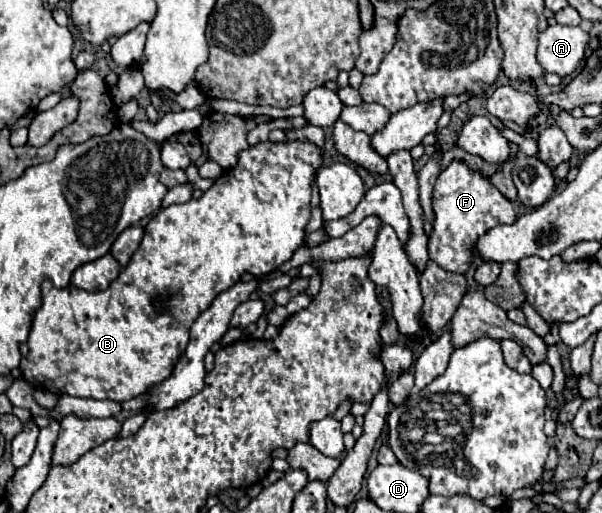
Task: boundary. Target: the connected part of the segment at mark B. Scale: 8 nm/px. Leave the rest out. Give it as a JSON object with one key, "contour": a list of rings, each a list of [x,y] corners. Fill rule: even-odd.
{"contour":[[[264,141],[258,145],[252,145],[244,151],[240,151],[238,155],[238,165],[234,169],[224,171],[214,185],[204,191],[204,195],[200,199],[190,199],[188,203],[182,205],[170,205],[166,209],[160,209],[150,223],[146,225],[144,231],[144,239],[140,243],[140,249],[134,253],[132,261],[122,269],[122,273],[118,275],[118,279],[106,289],[106,291],[98,291],[98,293],[88,293],[84,289],[78,287],[66,287],[66,289],[56,289],[52,285],[52,281],[44,281],[42,283],[42,307],[36,311],[34,315],[34,323],[28,335],[28,353],[26,357],[20,361],[20,371],[22,377],[34,387],[34,389],[42,389],[42,391],[50,391],[56,395],[74,395],[74,397],[92,397],[92,399],[112,399],[112,401],[128,401],[132,397],[138,397],[146,391],[148,385],[154,383],[162,383],[164,379],[168,379],[172,375],[174,363],[178,361],[178,357],[184,353],[186,345],[188,345],[188,331],[192,327],[192,323],[196,321],[196,317],[200,315],[200,307],[210,307],[210,303],[216,299],[216,295],[220,295],[222,291],[230,289],[234,283],[240,281],[240,277],[244,273],[250,273],[254,277],[262,277],[268,275],[270,271],[274,271],[276,267],[280,267],[282,263],[286,263],[288,259],[292,259],[292,255],[296,253],[298,247],[304,245],[304,237],[306,237],[306,225],[310,221],[310,197],[312,197],[312,183],[316,179],[316,171],[322,167],[322,149],[314,143],[306,143],[306,141],[282,141],[282,143],[274,143],[274,141]]]}

